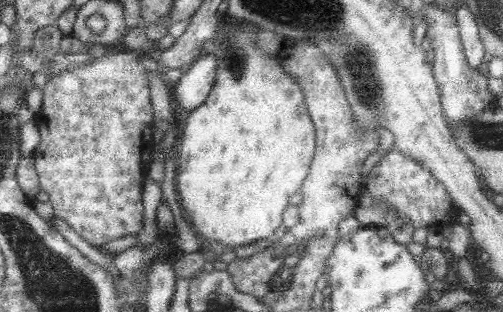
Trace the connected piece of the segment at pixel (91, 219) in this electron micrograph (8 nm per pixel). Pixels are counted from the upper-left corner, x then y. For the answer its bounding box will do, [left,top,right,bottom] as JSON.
[33,50,155,247]

